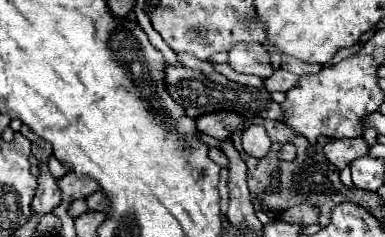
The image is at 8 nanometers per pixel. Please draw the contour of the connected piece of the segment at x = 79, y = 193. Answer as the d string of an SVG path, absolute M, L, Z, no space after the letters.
M68 173L62 179L58 179L58 185L60 185L62 199L70 199L70 201L86 199L88 195L98 191L98 183L96 181L92 181L88 177L86 179L78 179L74 173Z

